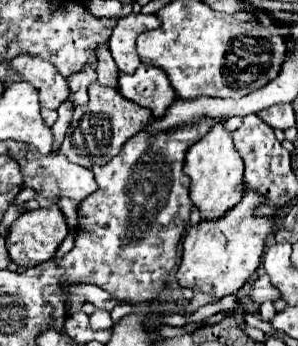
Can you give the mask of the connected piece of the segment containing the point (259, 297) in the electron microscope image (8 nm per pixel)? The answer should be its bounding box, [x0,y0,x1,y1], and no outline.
[249,275,281,303]

